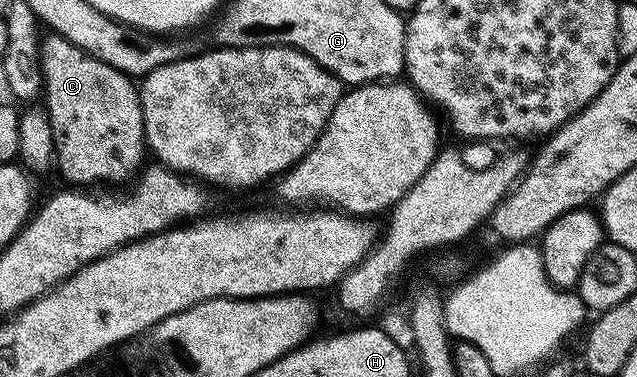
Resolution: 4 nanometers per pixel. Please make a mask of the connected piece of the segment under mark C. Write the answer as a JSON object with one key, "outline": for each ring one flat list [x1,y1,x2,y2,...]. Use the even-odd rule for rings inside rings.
{"outline":[[53,32,45,33,40,40,40,76,42,106,52,129,54,166,68,181,65,183,76,188,92,188,97,185,95,182,124,182,129,177,128,182,146,162,143,104,137,83,118,68,95,59]]}

